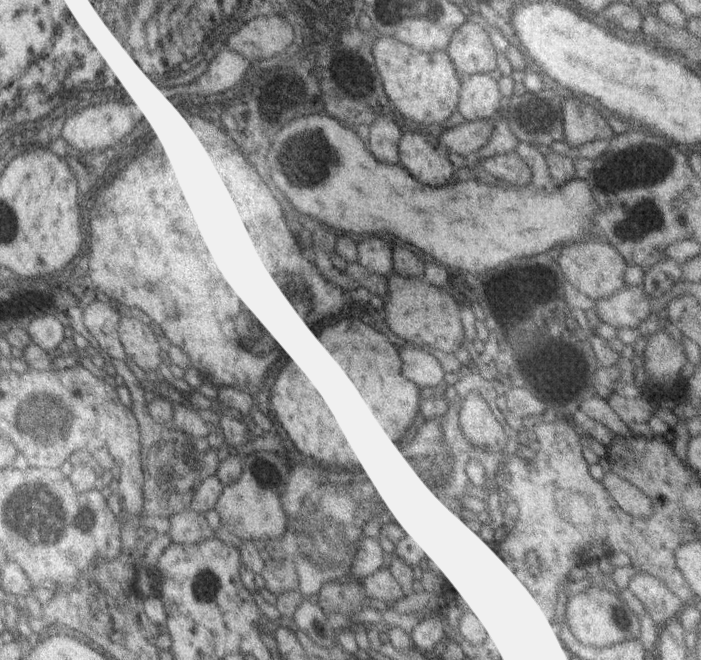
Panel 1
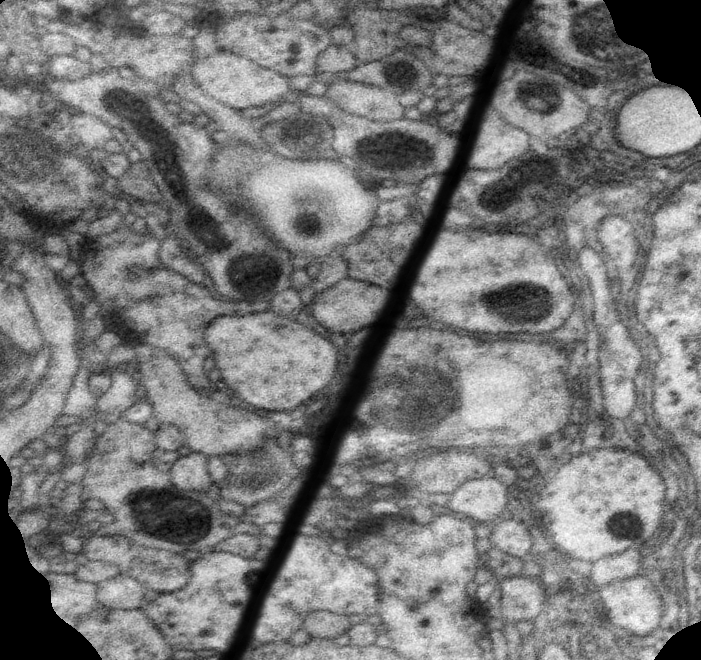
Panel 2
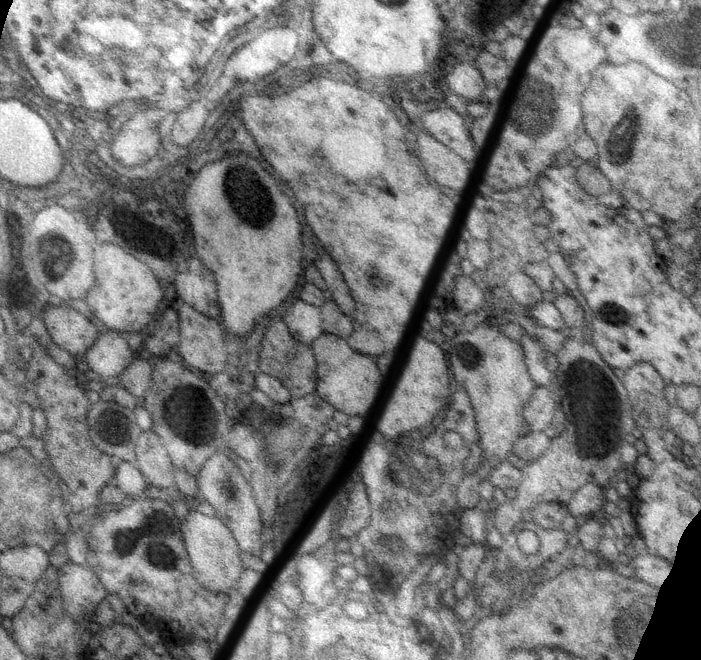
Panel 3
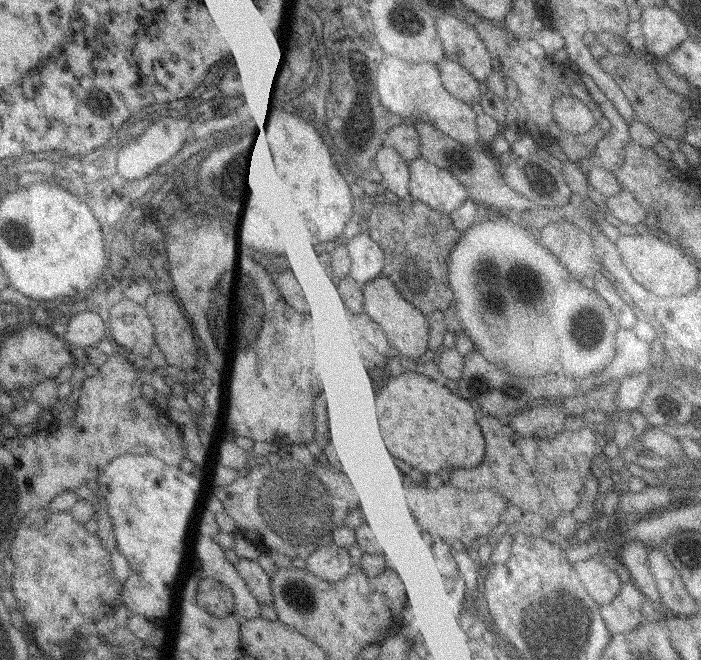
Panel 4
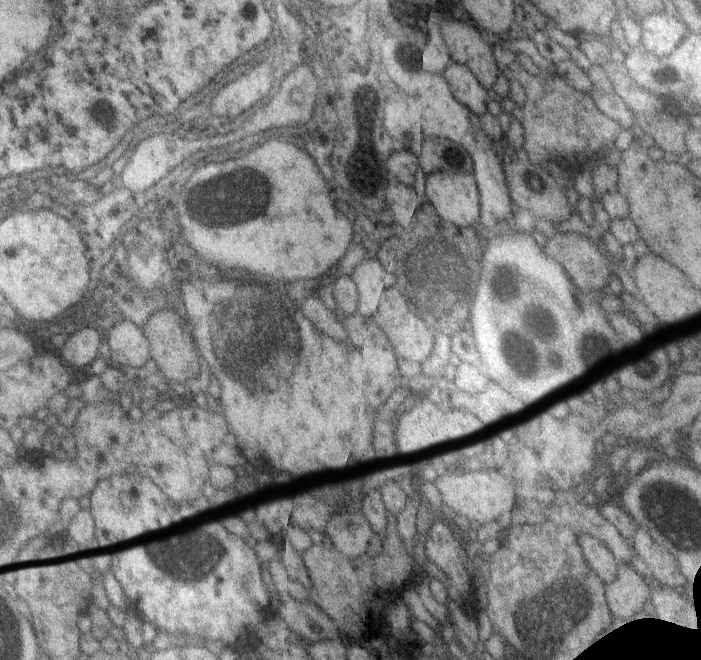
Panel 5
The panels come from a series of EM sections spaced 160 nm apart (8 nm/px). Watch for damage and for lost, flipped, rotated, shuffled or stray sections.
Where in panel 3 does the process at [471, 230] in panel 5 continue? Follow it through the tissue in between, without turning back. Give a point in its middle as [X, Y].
[292, 361]

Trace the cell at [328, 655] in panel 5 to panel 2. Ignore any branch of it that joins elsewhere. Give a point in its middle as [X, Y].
[122, 593]

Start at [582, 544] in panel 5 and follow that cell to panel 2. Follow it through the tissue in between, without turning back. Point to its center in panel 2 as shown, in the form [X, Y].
[11, 314]

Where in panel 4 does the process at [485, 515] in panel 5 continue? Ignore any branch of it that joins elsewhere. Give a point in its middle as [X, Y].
[447, 512]

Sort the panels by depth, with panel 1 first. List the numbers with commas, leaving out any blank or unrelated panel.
1, 3, 2, 4, 5

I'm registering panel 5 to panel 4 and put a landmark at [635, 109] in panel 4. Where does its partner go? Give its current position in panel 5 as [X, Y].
[638, 114]

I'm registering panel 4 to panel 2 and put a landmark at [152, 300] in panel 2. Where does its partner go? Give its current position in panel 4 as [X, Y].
[517, 468]

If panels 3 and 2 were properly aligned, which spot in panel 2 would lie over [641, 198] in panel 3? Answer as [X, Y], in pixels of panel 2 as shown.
[286, 651]

